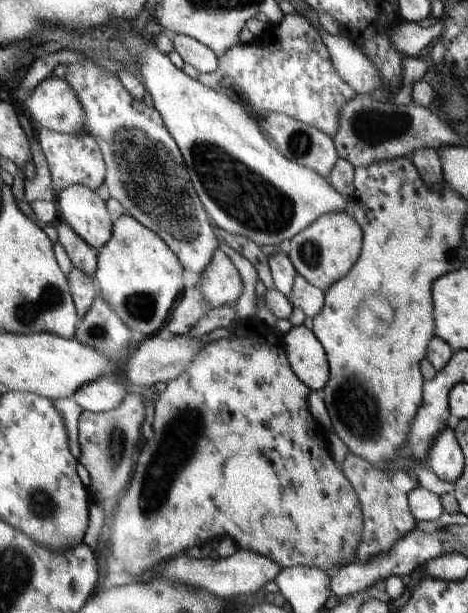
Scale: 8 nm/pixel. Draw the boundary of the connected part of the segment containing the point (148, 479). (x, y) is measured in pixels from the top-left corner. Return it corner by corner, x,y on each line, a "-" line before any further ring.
253,317
244,320
238,319
237,322
235,322
235,328
233,328
231,332
231,336
227,338
221,338
217,341
207,343
205,349
201,350
201,352
195,356
195,359
187,366
187,368
185,368
185,371
176,380
167,382
167,388
165,388
163,392
154,393
154,396
150,399
150,402
155,407
153,438
151,440
145,439
145,443
141,449
141,454
139,454
139,460
137,460
137,465
134,466
135,472
133,471
130,482
127,484
125,491
119,498
119,508
117,508
117,513
113,517
113,528
111,528
111,552
113,552
113,559
121,560
121,562
123,562
124,573
133,578
140,579
140,577
150,573
157,564
160,564
169,558
173,558
173,556
178,556
195,546
205,547
210,545
216,540
225,538
225,536
227,536
227,538
231,538
231,541
238,547
238,549
249,550
261,556
265,556
266,558
269,558
269,560
273,560
275,564
279,564
282,567
307,566
307,568
319,568
319,570
323,570
323,572
331,574
341,565
348,564
355,559
357,546
359,546
361,536
363,536
363,510
361,510
361,504
359,504
359,498
357,498
357,494
355,494
353,486
341,471
341,466
334,461
330,454
327,443
328,436
325,428
320,424
317,424
309,412
308,396
311,394
310,389
307,388
307,386
305,386
305,384
303,384
303,382
301,382
301,380
299,380
299,378
293,373
293,370
291,370
284,348
284,342
274,332
273,328
268,327
257,317

